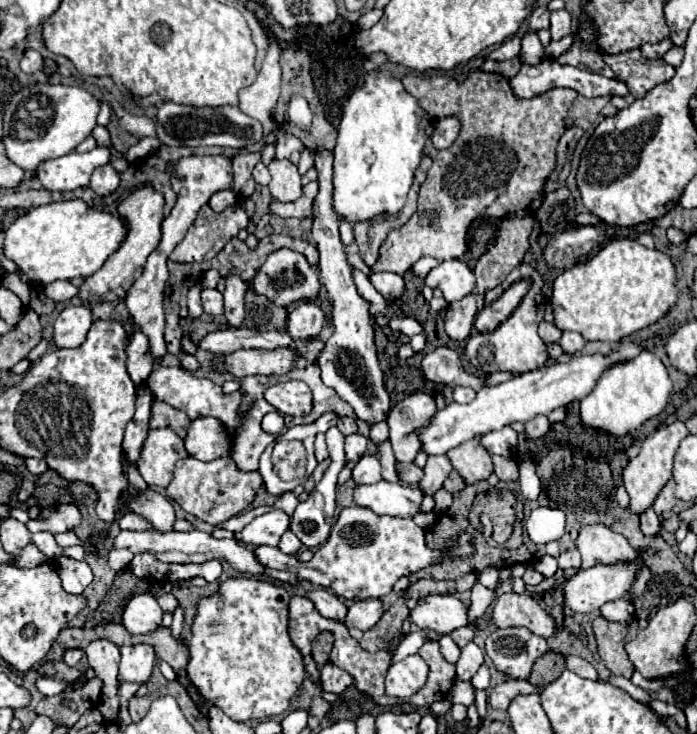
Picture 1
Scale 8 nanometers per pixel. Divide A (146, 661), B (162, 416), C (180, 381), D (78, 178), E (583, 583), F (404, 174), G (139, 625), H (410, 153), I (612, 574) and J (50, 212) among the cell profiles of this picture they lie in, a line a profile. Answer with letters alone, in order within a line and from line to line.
A
B
C
D
E I
F H
G
J

